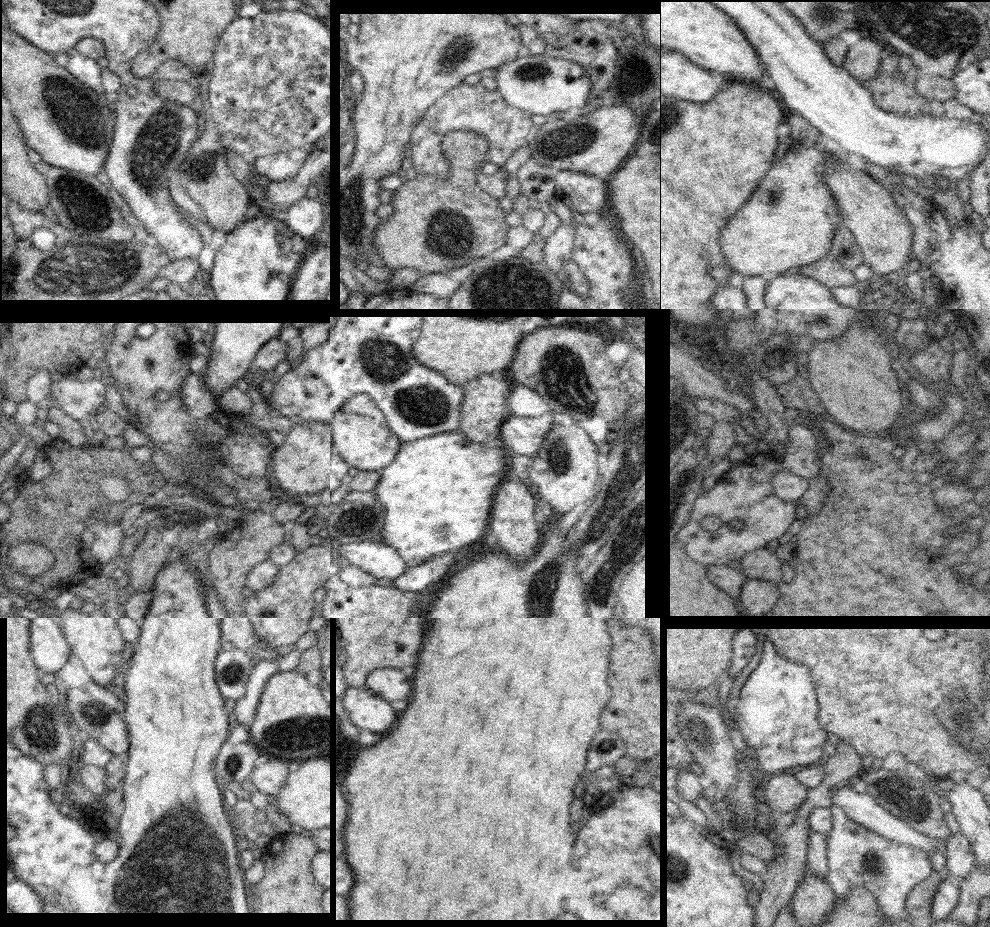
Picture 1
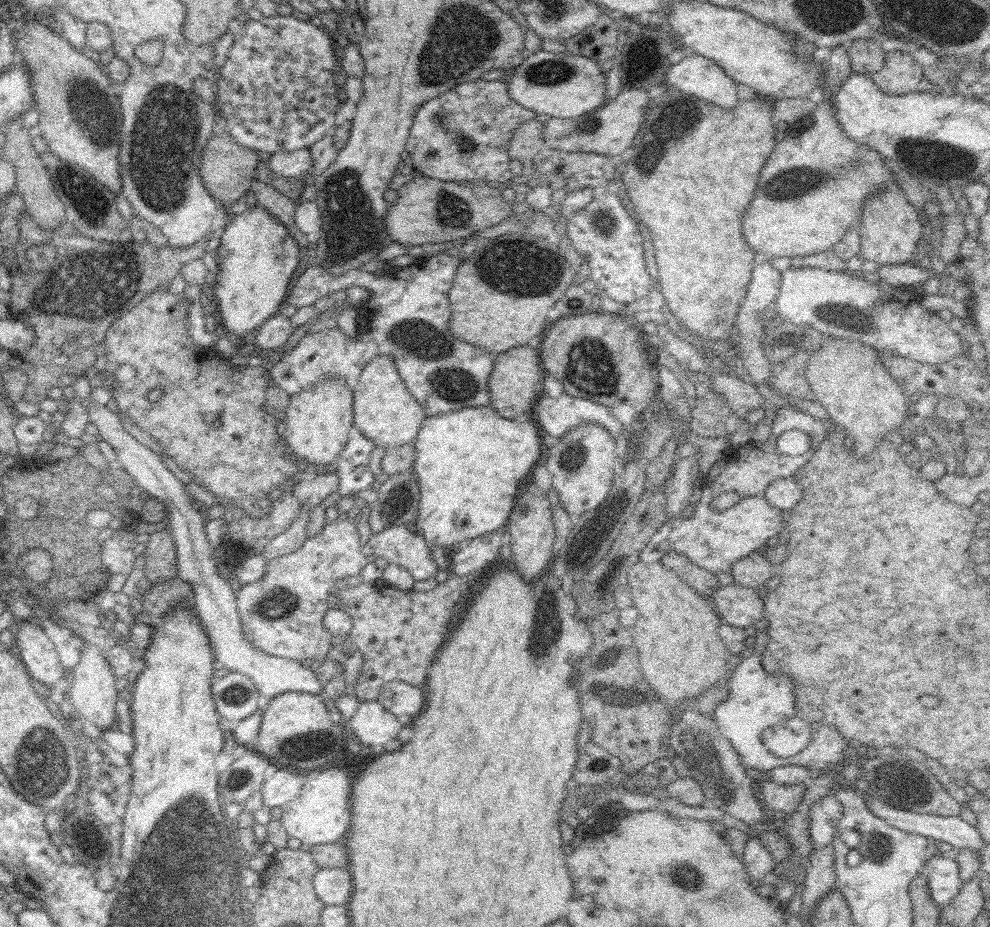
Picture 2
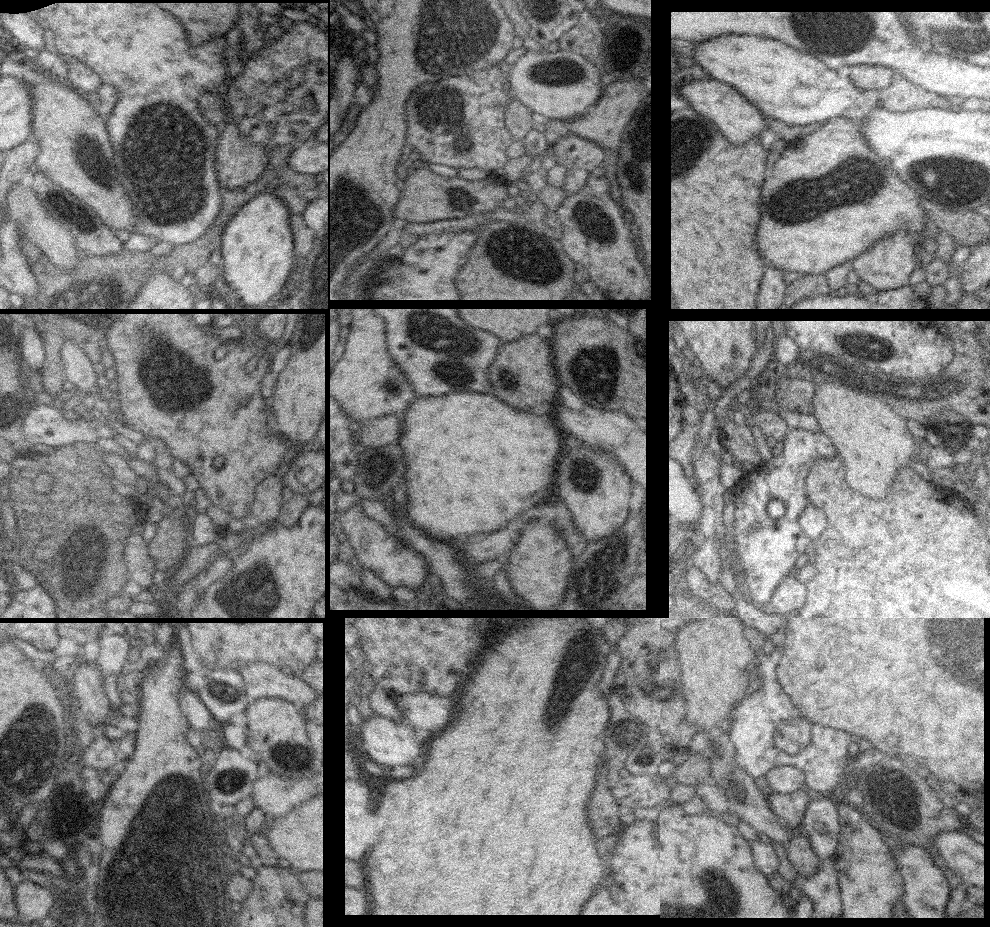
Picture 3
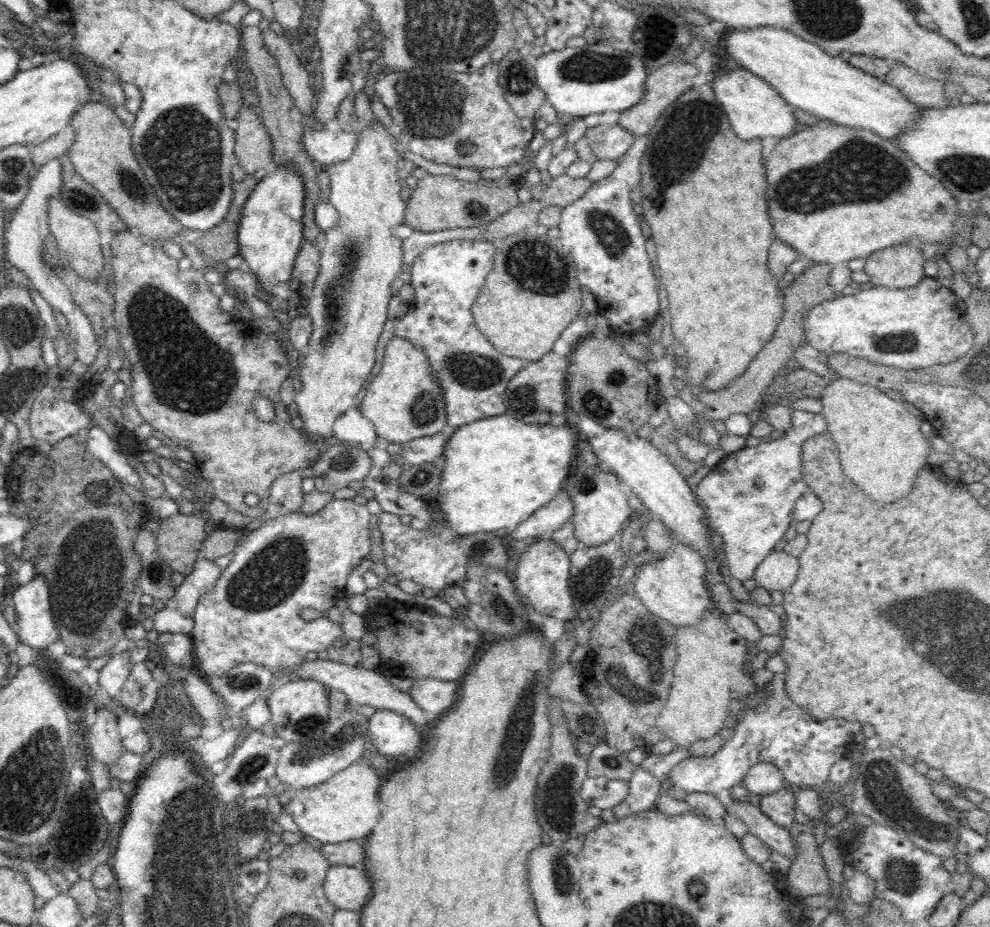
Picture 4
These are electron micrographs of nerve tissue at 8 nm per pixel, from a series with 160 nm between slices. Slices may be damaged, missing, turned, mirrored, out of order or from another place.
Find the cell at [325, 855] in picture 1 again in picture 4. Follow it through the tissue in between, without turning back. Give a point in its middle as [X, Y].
[347, 887]

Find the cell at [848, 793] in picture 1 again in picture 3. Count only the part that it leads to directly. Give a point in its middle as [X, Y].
[976, 865]

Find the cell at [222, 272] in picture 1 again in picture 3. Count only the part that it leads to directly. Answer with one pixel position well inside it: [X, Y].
[259, 253]

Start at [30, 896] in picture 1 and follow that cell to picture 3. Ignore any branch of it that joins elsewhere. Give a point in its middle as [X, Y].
[35, 901]

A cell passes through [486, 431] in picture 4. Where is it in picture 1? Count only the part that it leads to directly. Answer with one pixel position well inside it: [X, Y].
[437, 495]

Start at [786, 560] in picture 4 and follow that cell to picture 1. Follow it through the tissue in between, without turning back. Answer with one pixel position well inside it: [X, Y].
[762, 564]

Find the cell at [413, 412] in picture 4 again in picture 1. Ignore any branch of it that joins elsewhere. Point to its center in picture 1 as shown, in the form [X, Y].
[360, 434]

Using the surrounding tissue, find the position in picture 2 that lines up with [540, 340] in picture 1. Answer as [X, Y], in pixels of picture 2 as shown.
[559, 319]

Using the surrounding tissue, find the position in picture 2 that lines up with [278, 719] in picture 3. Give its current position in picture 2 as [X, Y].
[301, 708]

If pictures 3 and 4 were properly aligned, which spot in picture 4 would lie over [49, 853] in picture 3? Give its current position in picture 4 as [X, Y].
[63, 870]

